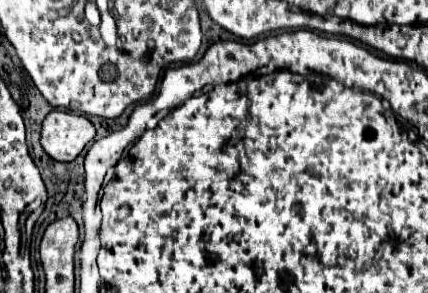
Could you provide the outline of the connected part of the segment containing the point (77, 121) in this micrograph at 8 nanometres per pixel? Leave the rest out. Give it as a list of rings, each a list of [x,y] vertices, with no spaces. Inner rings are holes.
[[[53,110],[43,120],[41,146],[53,160],[71,162],[93,140],[93,136],[95,128],[85,116]]]

